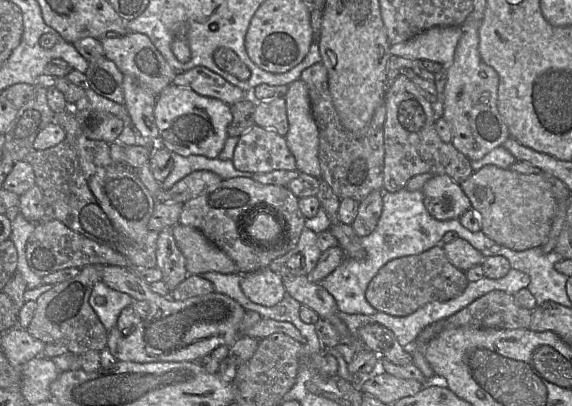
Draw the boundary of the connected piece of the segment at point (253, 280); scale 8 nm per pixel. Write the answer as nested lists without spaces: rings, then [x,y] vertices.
[[[270,268],[242,275],[241,289],[252,302],[273,307],[283,300],[286,290],[282,276]]]

